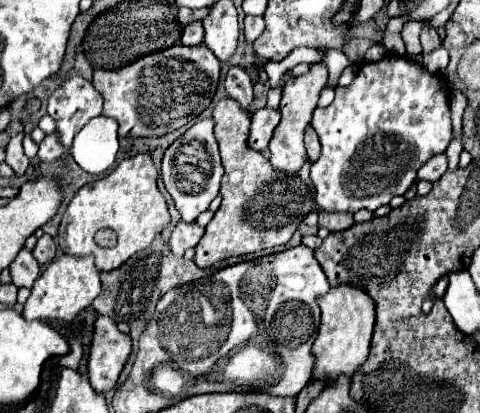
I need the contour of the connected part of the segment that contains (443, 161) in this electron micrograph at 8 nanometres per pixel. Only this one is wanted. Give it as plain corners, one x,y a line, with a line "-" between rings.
443,153
431,157
421,169
419,169
419,179
425,179
425,181
437,181
443,173
447,171
447,157

